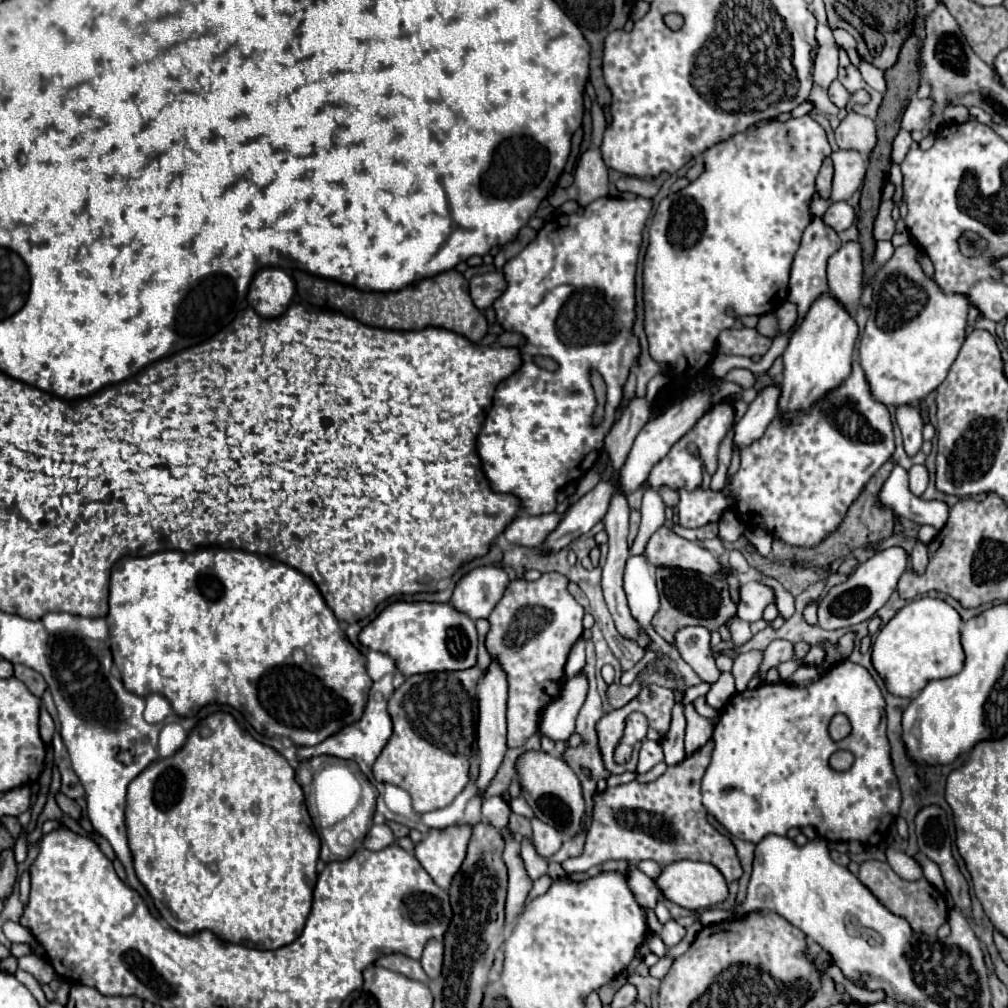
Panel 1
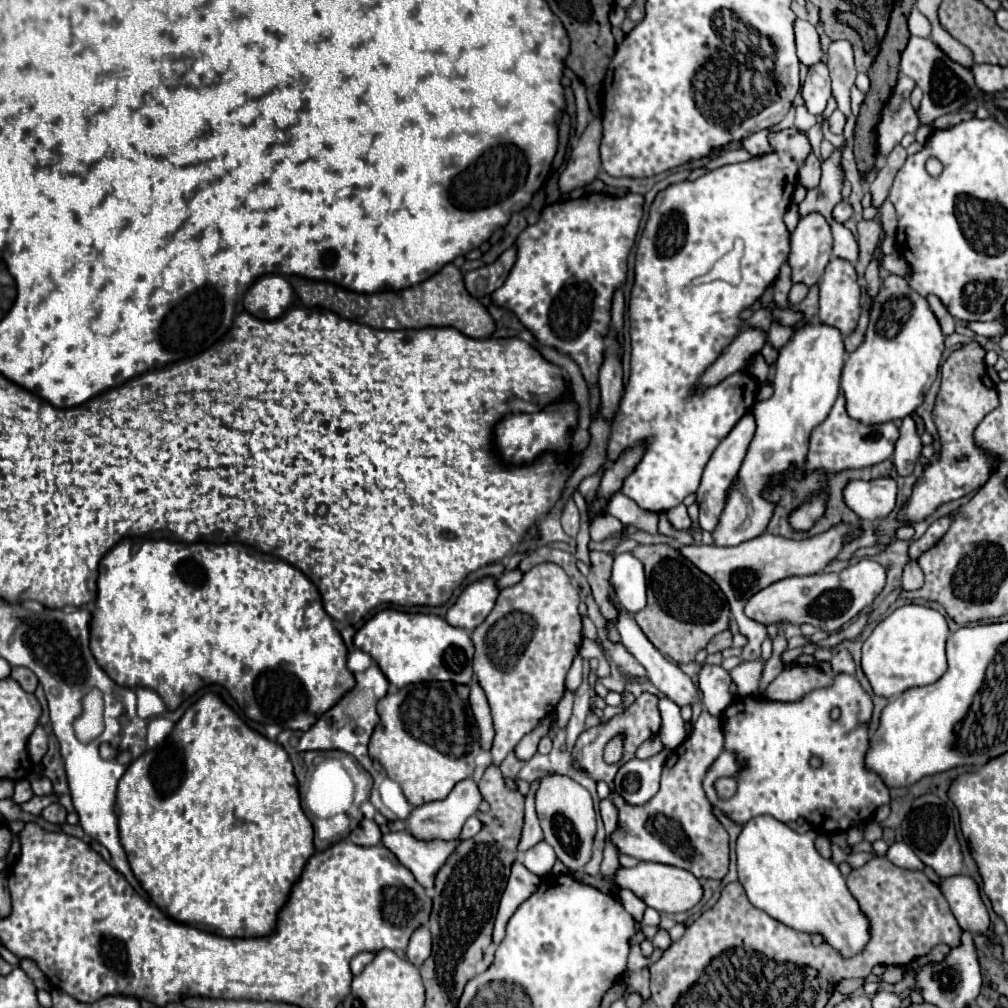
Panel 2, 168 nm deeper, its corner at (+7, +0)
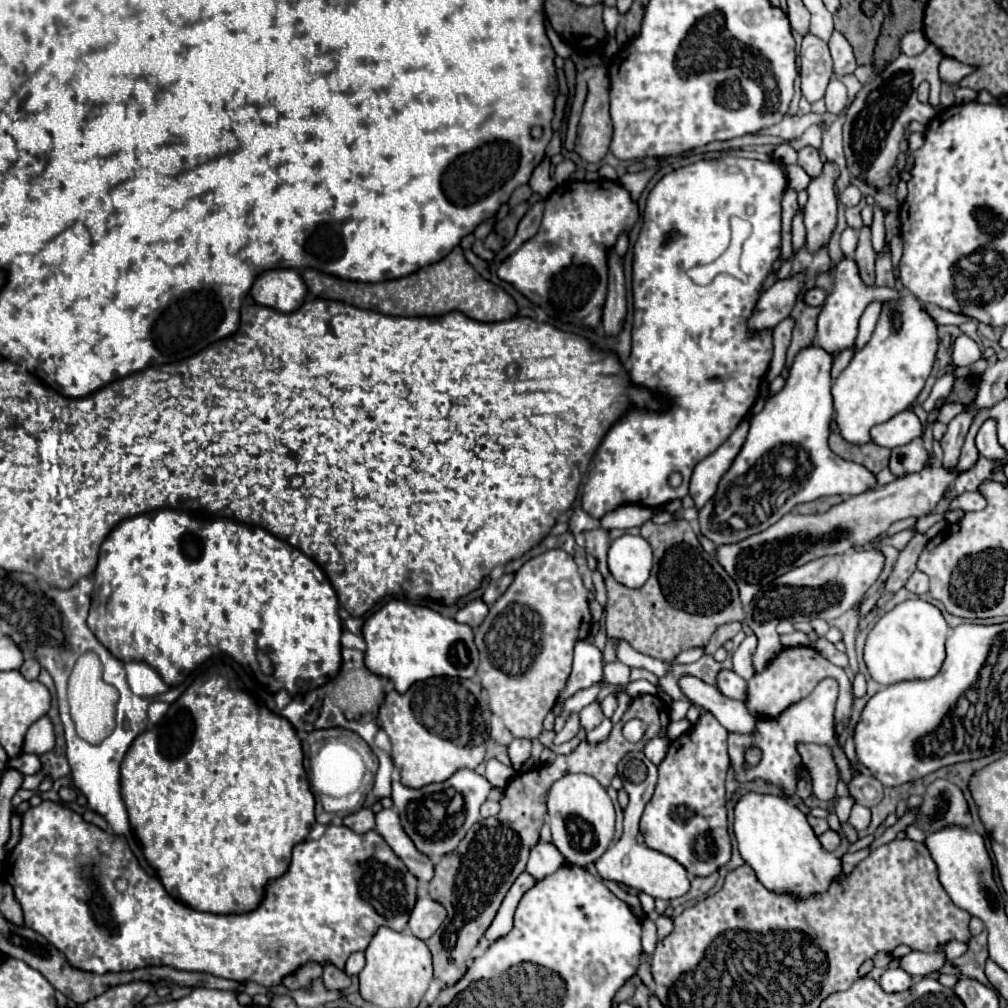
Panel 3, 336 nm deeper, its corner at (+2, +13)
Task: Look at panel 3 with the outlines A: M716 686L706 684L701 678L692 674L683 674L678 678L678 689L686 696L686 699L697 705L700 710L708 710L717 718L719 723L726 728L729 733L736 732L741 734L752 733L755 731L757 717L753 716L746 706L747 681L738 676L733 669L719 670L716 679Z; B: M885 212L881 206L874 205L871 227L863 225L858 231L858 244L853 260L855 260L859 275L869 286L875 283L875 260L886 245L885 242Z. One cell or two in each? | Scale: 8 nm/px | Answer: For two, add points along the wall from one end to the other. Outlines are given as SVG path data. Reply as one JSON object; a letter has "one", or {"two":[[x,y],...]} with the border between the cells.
{"A":{"two":[[716,686],[724,695],[745,701]]},"B":{"two":[[871,227],[871,246],[878,254]]}}

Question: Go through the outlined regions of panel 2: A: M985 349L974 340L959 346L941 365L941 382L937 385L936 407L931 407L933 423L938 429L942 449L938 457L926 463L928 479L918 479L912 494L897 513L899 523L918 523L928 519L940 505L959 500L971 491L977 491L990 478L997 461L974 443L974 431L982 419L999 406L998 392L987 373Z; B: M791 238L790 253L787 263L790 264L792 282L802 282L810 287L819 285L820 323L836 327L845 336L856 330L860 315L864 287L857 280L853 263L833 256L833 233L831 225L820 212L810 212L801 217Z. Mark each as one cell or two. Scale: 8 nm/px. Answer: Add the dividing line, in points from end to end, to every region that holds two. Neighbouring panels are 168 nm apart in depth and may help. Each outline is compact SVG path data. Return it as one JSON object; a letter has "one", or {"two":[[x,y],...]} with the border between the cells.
{"A":"one","B":{"two":[[832,257],[823,270],[818,284]]}}

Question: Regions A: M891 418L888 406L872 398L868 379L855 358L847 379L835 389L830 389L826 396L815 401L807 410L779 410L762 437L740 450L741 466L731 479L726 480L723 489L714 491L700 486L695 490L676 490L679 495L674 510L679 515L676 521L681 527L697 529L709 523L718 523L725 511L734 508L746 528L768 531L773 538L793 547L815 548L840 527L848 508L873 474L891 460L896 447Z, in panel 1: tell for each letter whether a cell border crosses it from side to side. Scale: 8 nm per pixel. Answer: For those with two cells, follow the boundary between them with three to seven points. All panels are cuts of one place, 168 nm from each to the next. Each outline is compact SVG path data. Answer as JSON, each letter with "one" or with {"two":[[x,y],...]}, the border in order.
{"A":"one"}

